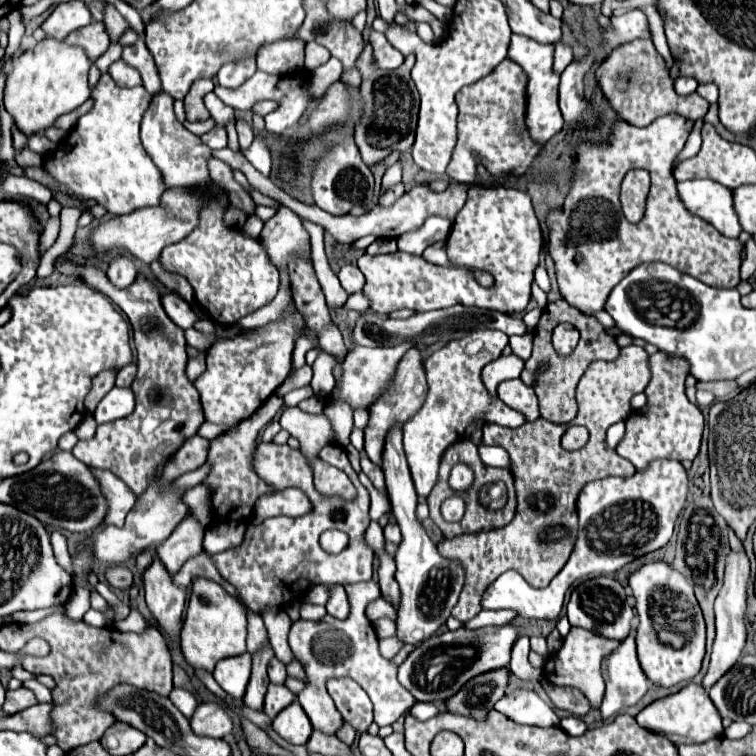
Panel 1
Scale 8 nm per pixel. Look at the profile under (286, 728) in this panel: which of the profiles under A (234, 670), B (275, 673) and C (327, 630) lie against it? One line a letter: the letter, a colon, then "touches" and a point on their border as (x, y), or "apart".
A: apart
B: apart
C: touches (305, 713)

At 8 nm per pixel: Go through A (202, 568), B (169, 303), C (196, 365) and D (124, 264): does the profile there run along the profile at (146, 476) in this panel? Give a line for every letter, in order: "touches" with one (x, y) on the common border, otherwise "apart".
A: apart
B: touches (169, 317)
C: touches (185, 372)
D: touches (119, 287)

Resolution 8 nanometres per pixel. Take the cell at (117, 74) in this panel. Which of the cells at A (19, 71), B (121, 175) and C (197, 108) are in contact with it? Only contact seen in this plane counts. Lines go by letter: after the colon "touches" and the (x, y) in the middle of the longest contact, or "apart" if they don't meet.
A: apart
B: touches (121, 85)
C: apart

